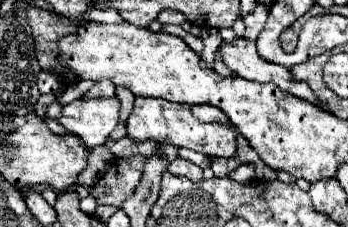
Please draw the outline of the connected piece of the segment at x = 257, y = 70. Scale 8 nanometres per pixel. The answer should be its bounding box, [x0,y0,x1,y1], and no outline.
[222,39,322,107]

